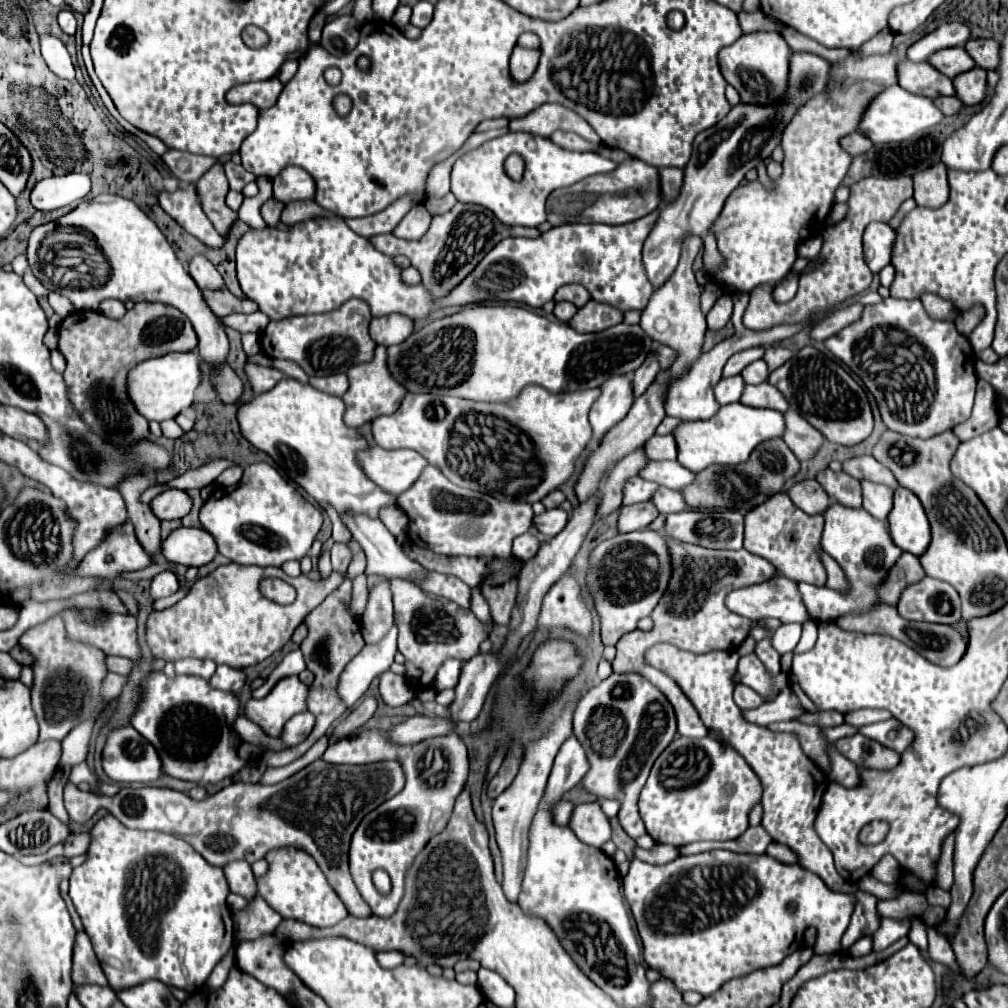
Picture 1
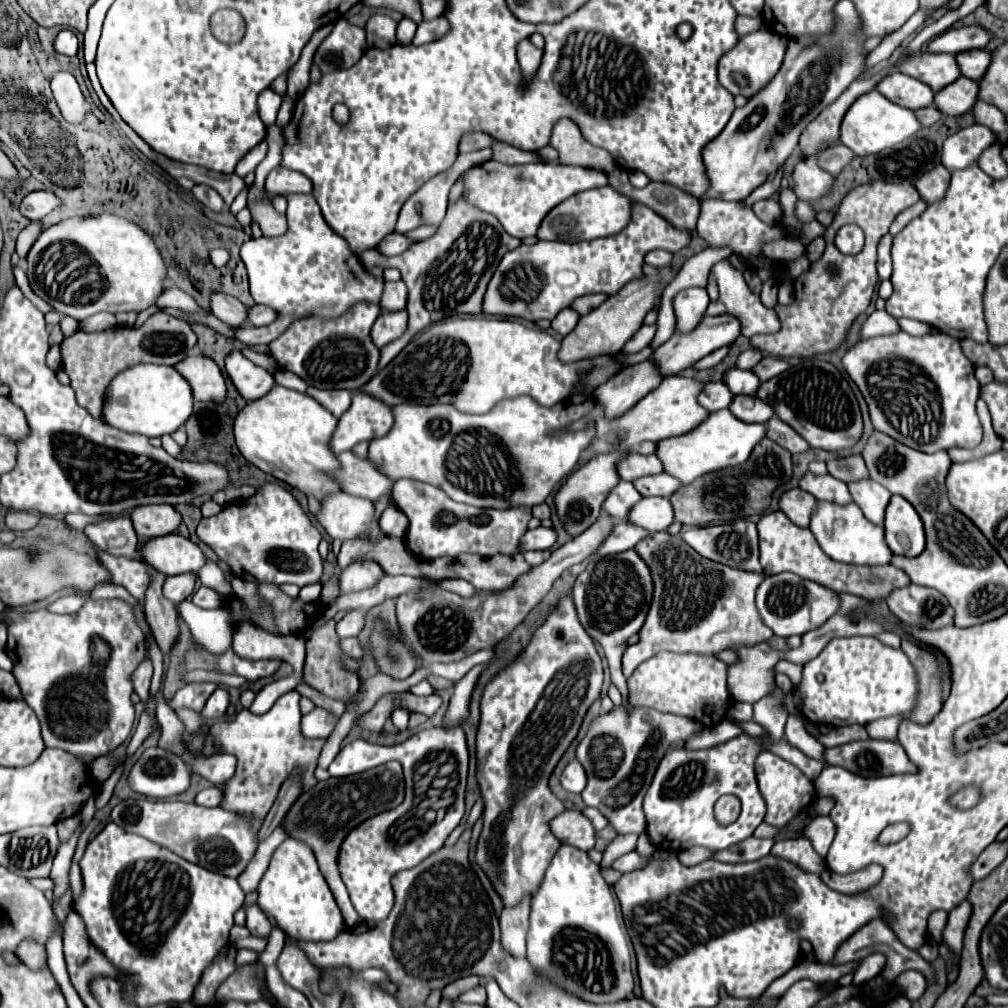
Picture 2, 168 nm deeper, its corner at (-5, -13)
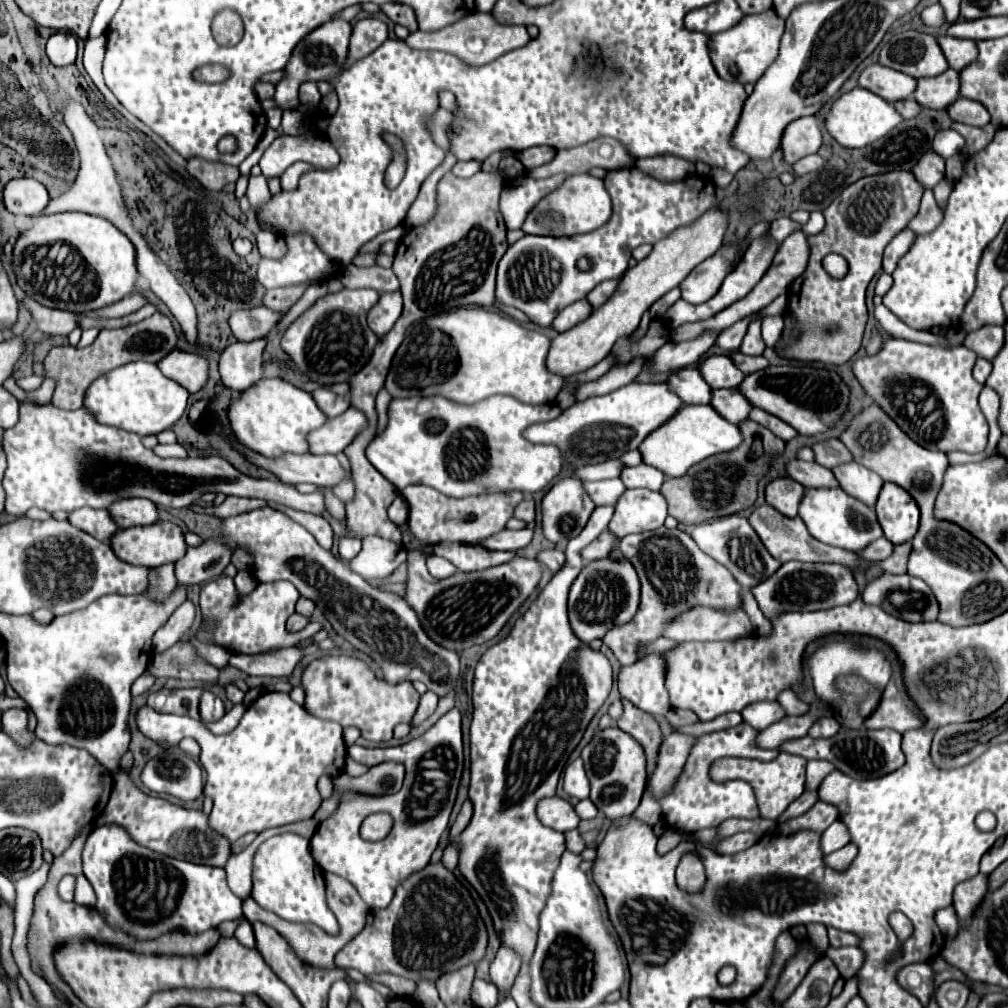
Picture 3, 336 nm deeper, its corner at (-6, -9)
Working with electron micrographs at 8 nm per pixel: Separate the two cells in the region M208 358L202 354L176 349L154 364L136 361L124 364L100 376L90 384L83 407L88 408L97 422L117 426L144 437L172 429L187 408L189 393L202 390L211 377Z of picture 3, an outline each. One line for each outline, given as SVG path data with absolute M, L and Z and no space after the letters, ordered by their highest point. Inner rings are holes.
M176 349L157 363L164 376L184 386L189 393L202 390L211 377L208 358L202 354Z
M136 361L124 364L100 376L90 384L83 407L88 408L97 422L117 426L144 437L172 429L187 408L188 390L164 376L157 364Z

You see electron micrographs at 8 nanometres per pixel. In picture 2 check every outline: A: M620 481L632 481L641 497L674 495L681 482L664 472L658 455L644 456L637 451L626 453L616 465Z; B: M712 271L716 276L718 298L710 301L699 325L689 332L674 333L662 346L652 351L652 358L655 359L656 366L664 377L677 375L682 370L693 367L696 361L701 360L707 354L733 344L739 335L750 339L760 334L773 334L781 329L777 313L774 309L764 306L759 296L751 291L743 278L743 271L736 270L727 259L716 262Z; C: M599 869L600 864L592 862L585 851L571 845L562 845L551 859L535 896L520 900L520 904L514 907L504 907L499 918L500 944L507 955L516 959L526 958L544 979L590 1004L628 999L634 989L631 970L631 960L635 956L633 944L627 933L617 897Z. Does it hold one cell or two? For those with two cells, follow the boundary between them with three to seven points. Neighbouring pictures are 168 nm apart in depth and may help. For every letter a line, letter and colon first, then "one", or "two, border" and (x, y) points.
A: two, border (663, 472), (641, 475), (632, 481)
B: two, border (704, 315), (731, 313), (740, 322), (741, 334)
C: two, border (531, 898), (529, 901), (529, 927), (525, 940), (526, 957)

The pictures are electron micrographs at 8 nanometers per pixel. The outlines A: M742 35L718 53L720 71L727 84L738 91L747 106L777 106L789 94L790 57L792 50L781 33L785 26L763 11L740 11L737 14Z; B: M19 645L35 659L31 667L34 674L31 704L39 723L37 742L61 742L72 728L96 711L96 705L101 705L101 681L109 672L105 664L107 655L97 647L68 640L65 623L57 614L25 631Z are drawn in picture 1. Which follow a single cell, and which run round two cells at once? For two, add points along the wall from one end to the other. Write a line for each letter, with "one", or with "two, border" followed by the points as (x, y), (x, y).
A: two, border (780, 33), (774, 30), (758, 30), (742, 34)
B: one

